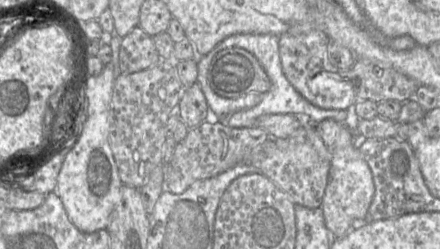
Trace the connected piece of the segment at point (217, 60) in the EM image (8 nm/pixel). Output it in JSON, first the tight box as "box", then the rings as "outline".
{"box":[207,47,272,98],"outline":[[[233,47],[213,56],[207,81],[214,93],[239,98],[249,93],[265,93],[272,82],[259,60],[249,51]]]}

